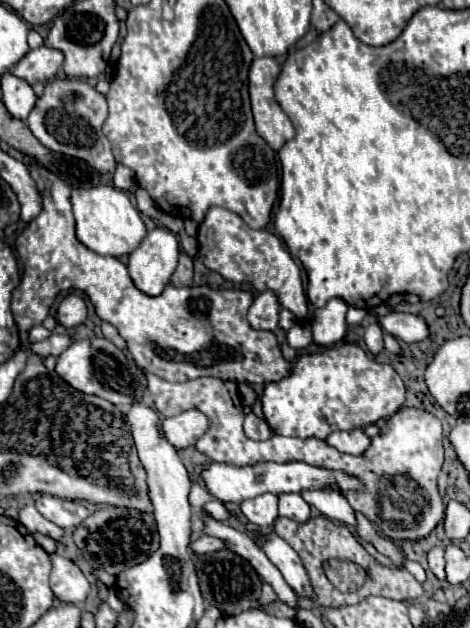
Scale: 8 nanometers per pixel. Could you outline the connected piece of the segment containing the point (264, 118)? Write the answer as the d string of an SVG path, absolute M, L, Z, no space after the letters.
M256 58L250 66L250 100L252 100L256 130L276 152L282 148L284 142L294 138L294 126L274 98L274 84L280 72L282 72L282 64L276 58Z

